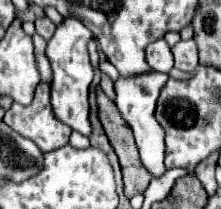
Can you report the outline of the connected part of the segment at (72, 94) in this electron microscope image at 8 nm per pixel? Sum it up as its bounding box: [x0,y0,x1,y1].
[46,19,94,135]

